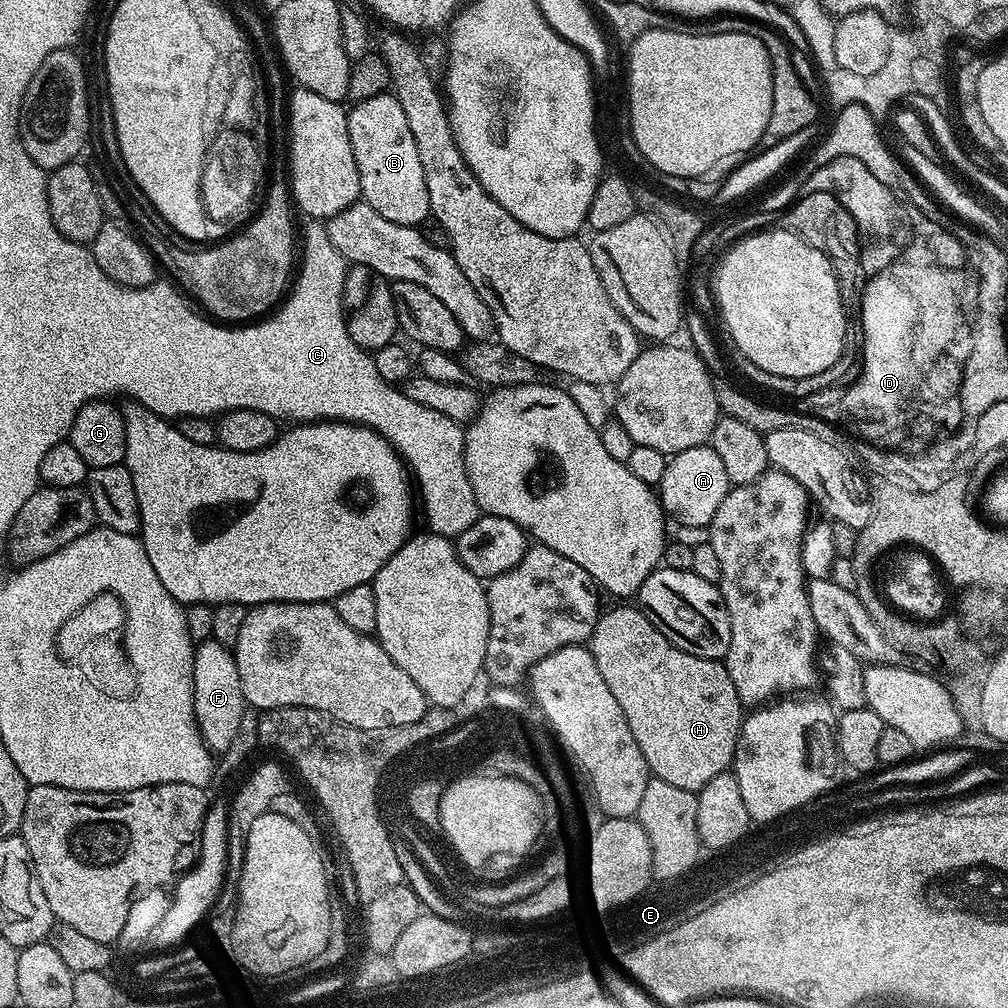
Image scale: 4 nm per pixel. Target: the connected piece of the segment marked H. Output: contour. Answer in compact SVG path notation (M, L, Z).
M636 606L612 608L609 612L607 609L594 626L590 651L598 666L598 674L602 674L606 686L610 686L610 694L614 694L618 706L623 710L655 779L670 782L670 786L682 786L682 790L687 792L699 793L710 778L729 771L736 759L742 705L738 690L730 680L727 663L698 658L674 646Z

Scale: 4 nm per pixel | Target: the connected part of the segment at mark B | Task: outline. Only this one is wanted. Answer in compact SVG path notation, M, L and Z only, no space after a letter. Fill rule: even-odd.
M387 91L374 98L355 101L351 107L347 109L350 150L354 150L354 162L358 162L363 203L374 206L374 210L378 210L378 214L382 214L382 218L387 218L389 222L398 222L407 228L423 225L432 210L430 194L426 190L422 158L418 158L418 146L414 146L414 134L410 134L410 126L406 123L406 114L402 111L398 98Z

